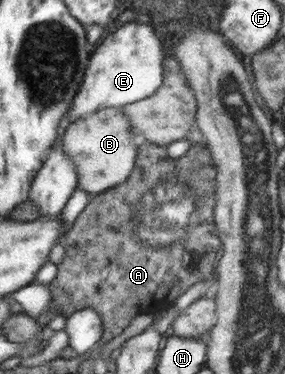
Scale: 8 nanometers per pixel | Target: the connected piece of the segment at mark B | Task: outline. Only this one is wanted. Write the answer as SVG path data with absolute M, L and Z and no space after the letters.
M109 107L101 109L83 120L67 125L62 134L63 149L69 151L77 175L79 175L79 187L87 194L103 196L112 191L112 187L127 181L127 177L135 169L137 161L137 147L140 139L132 133L132 128L125 111L121 107Z

